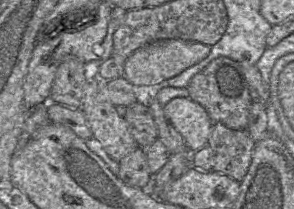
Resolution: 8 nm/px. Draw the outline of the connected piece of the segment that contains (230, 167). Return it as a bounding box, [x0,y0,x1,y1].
[207,123,255,182]

